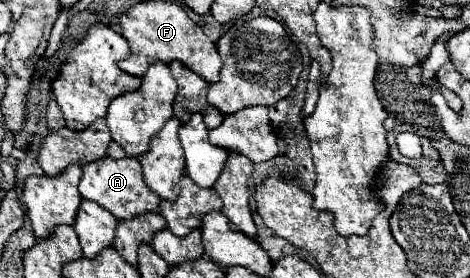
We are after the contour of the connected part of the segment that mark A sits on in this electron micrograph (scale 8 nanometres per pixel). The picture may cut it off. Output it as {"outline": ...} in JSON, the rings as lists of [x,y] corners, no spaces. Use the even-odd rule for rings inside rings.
{"outline":[[[105,155],[105,159],[85,163],[81,169],[83,169],[83,177],[79,183],[81,197],[99,203],[117,219],[131,219],[135,215],[141,215],[145,211],[155,211],[159,207],[161,197],[145,185],[143,171],[141,171],[141,165],[137,159],[131,159],[131,157],[111,159]]]}

